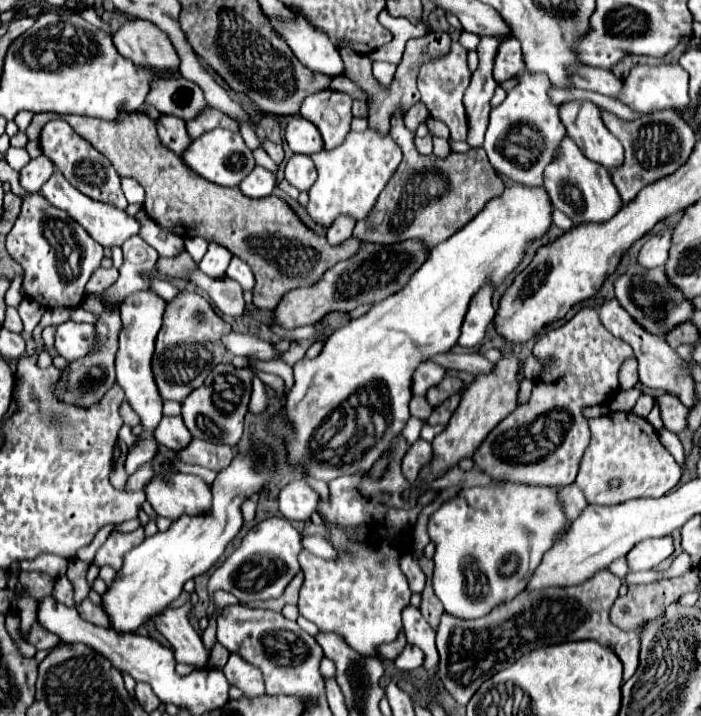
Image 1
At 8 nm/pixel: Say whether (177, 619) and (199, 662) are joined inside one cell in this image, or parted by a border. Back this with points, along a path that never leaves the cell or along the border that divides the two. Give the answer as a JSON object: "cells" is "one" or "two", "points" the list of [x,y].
{"cells":"one","points":[[200,653]]}

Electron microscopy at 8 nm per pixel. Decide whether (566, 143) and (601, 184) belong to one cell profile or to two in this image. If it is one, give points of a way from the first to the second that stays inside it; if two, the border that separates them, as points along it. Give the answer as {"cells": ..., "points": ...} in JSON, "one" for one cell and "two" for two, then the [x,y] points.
{"cells":"one","points":[[599,186]]}

